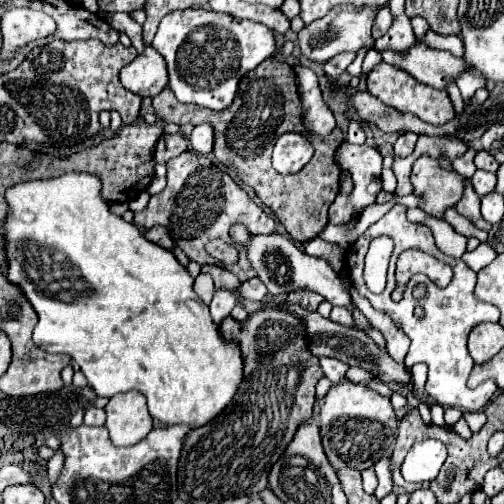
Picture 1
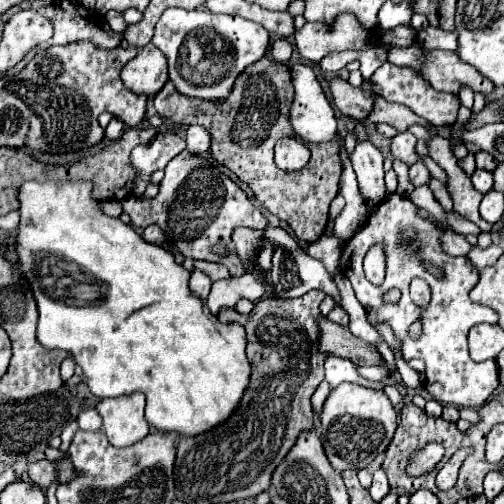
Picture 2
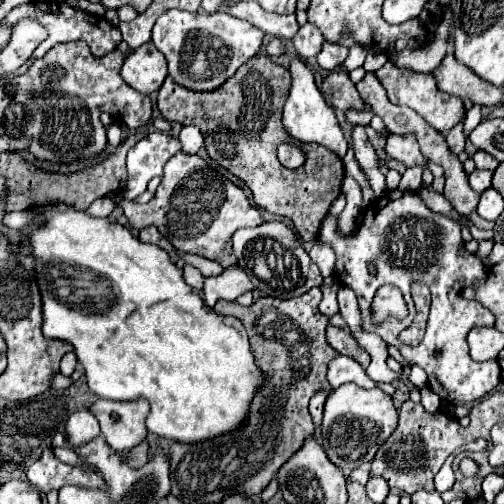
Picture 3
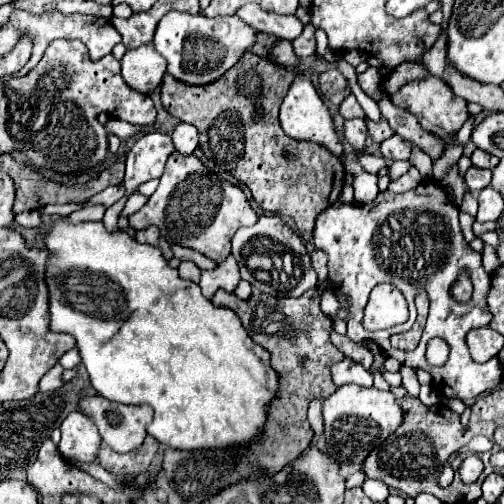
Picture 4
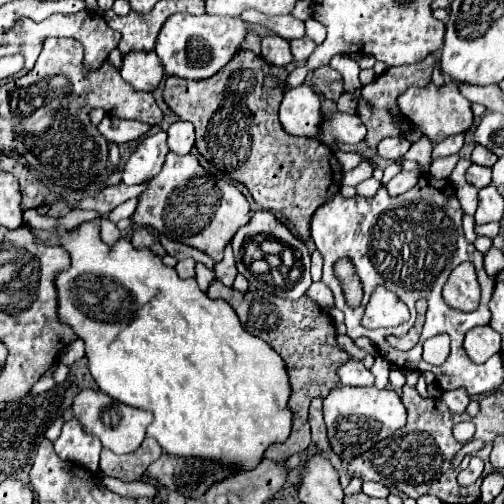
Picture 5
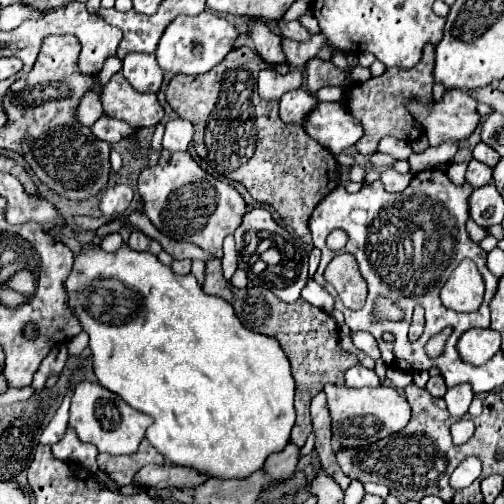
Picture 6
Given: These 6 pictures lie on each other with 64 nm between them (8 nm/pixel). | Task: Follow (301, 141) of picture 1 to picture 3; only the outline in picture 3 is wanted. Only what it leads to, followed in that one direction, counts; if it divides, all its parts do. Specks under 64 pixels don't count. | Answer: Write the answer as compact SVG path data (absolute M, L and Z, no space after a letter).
M282 144L282 146L278 146L278 160L286 168L298 168L304 162L304 152L300 148L296 148L296 146Z

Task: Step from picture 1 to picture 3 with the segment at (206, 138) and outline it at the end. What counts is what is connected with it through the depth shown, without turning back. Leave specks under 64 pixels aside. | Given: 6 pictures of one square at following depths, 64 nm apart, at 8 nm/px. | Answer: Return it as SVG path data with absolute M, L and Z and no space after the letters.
M182 126L180 134L178 134L178 140L180 140L182 150L184 150L186 154L196 154L196 152L202 148L202 144L204 144L202 132L200 132L200 128L196 128L196 126Z

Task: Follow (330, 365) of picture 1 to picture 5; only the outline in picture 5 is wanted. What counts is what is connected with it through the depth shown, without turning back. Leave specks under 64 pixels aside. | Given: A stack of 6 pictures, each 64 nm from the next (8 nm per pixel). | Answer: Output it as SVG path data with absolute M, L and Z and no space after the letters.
M354 358L338 370L338 376L344 386L374 386L374 374Z

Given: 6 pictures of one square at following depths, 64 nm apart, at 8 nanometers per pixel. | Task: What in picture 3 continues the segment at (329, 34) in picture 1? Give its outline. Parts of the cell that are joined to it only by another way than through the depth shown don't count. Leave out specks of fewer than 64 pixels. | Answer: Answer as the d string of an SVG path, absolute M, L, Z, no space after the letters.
M304 24L298 34L292 38L292 44L294 44L294 50L300 58L314 58L318 52L320 52L320 44L322 44L324 36L322 32L314 26L314 24Z

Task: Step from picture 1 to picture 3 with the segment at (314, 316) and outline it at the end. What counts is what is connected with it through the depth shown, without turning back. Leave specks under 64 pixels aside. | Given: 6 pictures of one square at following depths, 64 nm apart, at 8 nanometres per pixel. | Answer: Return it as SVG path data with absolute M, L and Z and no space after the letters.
M328 326L328 342L332 344L332 348L338 352L338 354L344 354L344 356L350 356L354 358L358 364L362 364L364 368L368 368L370 364L370 356L368 352L358 346L358 342L354 340L354 336L346 330L340 330L340 328L334 328L334 326Z

